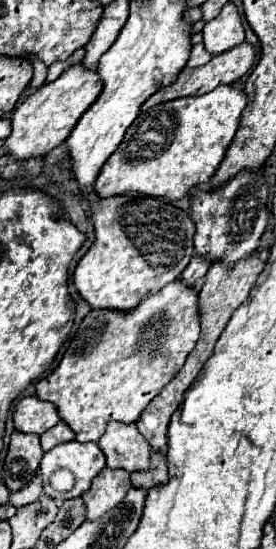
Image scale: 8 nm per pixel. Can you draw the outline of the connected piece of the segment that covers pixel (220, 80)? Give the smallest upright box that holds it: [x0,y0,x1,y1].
[141,43,255,111]

